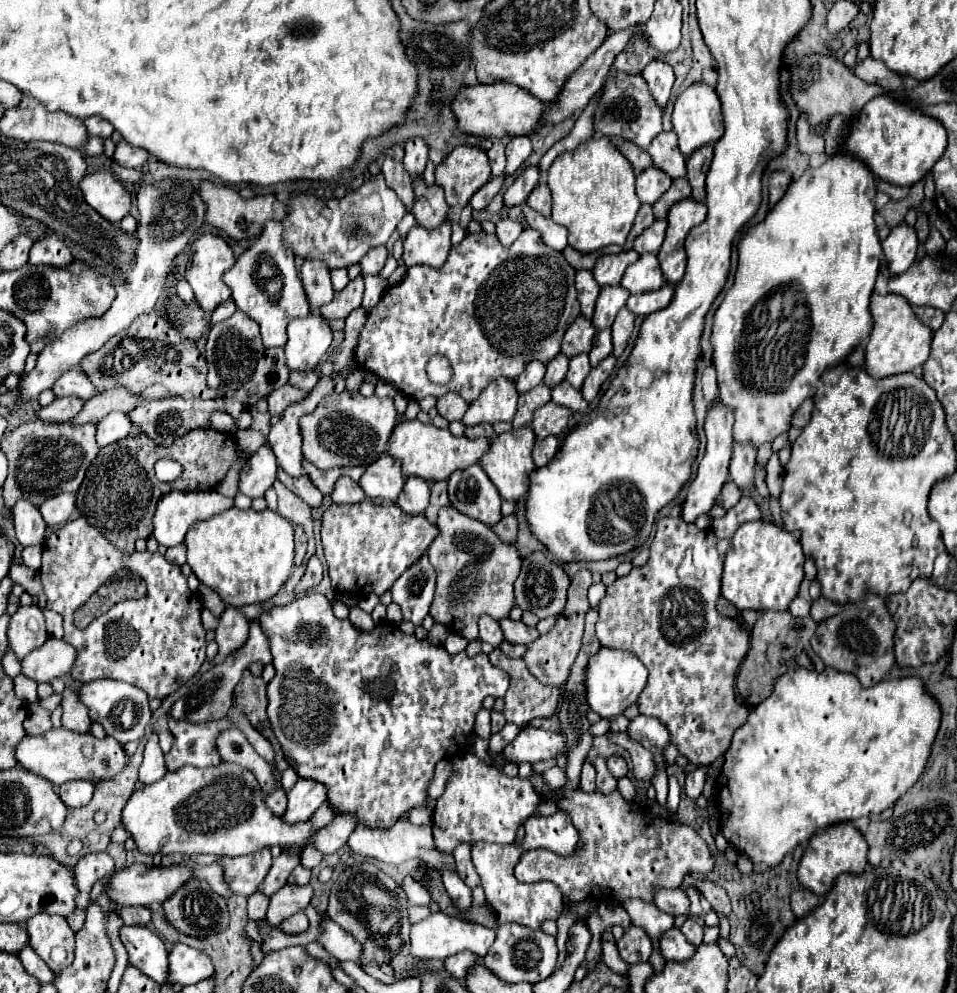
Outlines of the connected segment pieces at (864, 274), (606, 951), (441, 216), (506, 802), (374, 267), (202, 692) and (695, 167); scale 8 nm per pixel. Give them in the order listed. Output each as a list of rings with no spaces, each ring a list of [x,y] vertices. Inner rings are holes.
[[[835,153],[819,169],[807,169],[799,179],[795,179],[789,185],[789,191],[785,193],[785,197],[769,211],[765,221],[751,227],[739,239],[739,265],[737,265],[735,281],[733,281],[733,287],[725,293],[723,303],[713,315],[713,331],[711,331],[713,365],[715,365],[717,381],[719,381],[719,399],[725,407],[733,409],[735,413],[735,427],[733,427],[735,443],[751,443],[759,449],[763,443],[771,443],[781,433],[787,433],[791,427],[793,413],[799,409],[799,405],[807,397],[815,395],[815,389],[823,371],[845,363],[847,357],[855,351],[855,347],[861,345],[869,337],[871,327],[873,327],[873,319],[869,313],[869,299],[875,287],[875,279],[877,279],[879,263],[883,255],[877,229],[875,229],[873,197],[875,197],[875,175],[869,171],[869,167],[851,155]]]
[[[601,941],[601,951],[603,951],[603,961],[607,967],[611,967],[617,975],[623,975],[627,977],[629,975],[629,963],[625,963],[621,957],[619,957],[619,951],[617,951],[617,945],[615,943],[609,943],[609,941]]]
[[[415,179],[415,195],[417,195],[417,201],[411,213],[415,215],[417,225],[425,229],[437,229],[443,221],[447,221],[449,205],[439,185],[427,187],[423,185],[423,179]]]
[[[467,755],[459,761],[445,793],[437,799],[437,811],[433,811],[435,847],[453,853],[455,845],[475,843],[479,839],[489,843],[513,843],[519,825],[533,815],[537,805],[539,797],[527,779],[519,775],[507,777],[501,769],[483,763],[475,755]]]
[[[373,247],[363,259],[361,259],[361,269],[363,269],[363,275],[377,275],[381,271],[381,267],[385,265],[389,257],[389,251],[387,247]]]
[[[257,619],[251,621],[251,629],[249,629],[249,639],[243,647],[239,647],[237,651],[233,651],[231,655],[227,655],[227,659],[215,667],[211,667],[207,673],[203,673],[197,681],[197,685],[193,685],[193,689],[187,691],[187,695],[179,697],[179,701],[175,701],[171,713],[175,719],[187,719],[191,723],[201,723],[201,721],[213,721],[213,719],[223,719],[227,715],[227,711],[233,705],[233,689],[239,683],[243,671],[251,665],[251,663],[263,663],[267,665],[271,661],[271,649],[269,649],[269,641],[267,635],[263,633],[261,625]]]
[[[703,145],[703,149],[697,149],[691,157],[687,157],[687,179],[693,187],[693,199],[705,201],[705,177],[711,165],[713,157],[713,145]]]

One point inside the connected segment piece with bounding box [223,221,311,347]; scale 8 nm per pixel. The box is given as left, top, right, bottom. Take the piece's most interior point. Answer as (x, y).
(265, 284)

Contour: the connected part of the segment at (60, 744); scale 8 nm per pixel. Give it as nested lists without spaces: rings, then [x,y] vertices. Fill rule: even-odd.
[[[63,727],[49,729],[45,735],[25,735],[23,741],[19,741],[19,747],[15,747],[15,757],[21,767],[25,767],[27,771],[31,771],[35,775],[47,777],[55,785],[63,785],[65,781],[73,781],[73,779],[91,779],[91,781],[111,779],[119,771],[123,771],[123,767],[127,763],[123,745],[119,741],[115,741],[113,737],[95,739],[89,733],[75,733],[75,731],[67,731]],[[83,743],[91,743],[95,747],[95,755],[91,759],[87,759],[81,753]]]

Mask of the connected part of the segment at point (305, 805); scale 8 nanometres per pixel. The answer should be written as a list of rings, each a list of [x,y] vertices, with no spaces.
[[[299,779],[295,787],[287,793],[289,803],[283,815],[283,821],[287,823],[299,823],[307,821],[321,803],[327,801],[327,789],[311,779]]]

